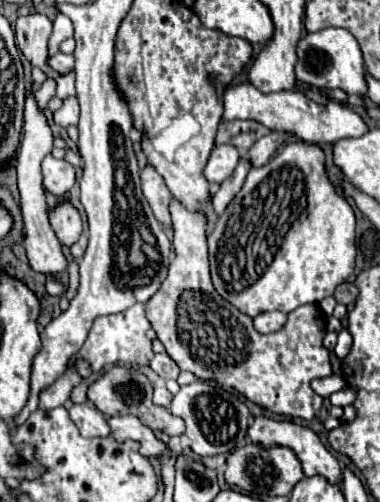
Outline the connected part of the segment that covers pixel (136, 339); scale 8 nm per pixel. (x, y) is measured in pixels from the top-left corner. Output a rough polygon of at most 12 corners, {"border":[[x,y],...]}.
{"border":[[144,303],[96,317],[68,361],[92,373],[118,363],[150,365]]}

